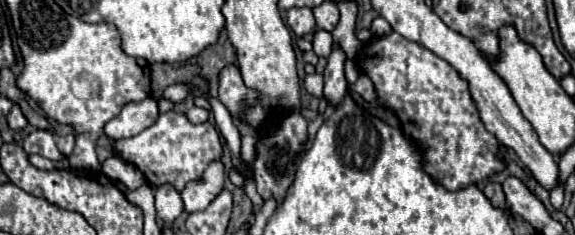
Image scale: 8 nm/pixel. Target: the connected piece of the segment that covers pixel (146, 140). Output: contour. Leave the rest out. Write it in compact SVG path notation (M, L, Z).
M175 111L161 113L155 125L147 127L135 137L115 141L113 147L121 151L127 163L133 163L145 175L149 185L159 187L163 183L171 183L177 191L181 191L191 179L201 177L209 161L221 157L221 143L219 133L215 133L215 127L211 123L191 125L183 113Z

